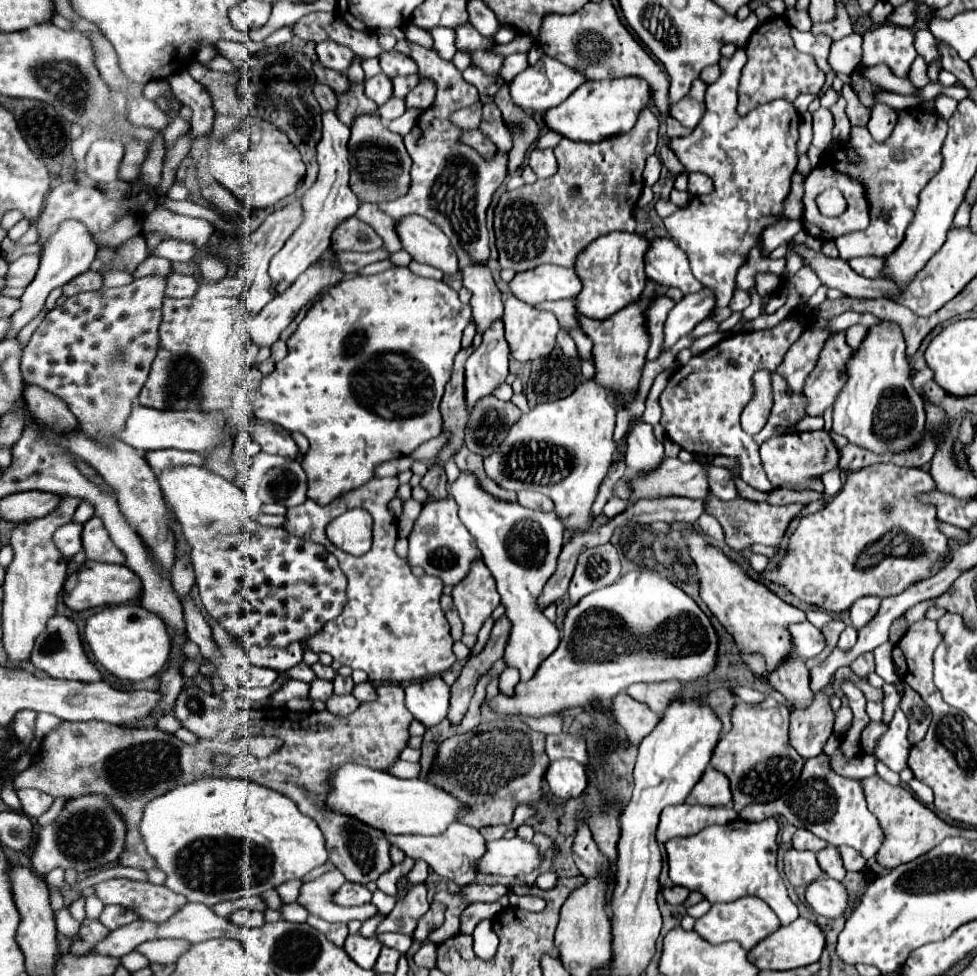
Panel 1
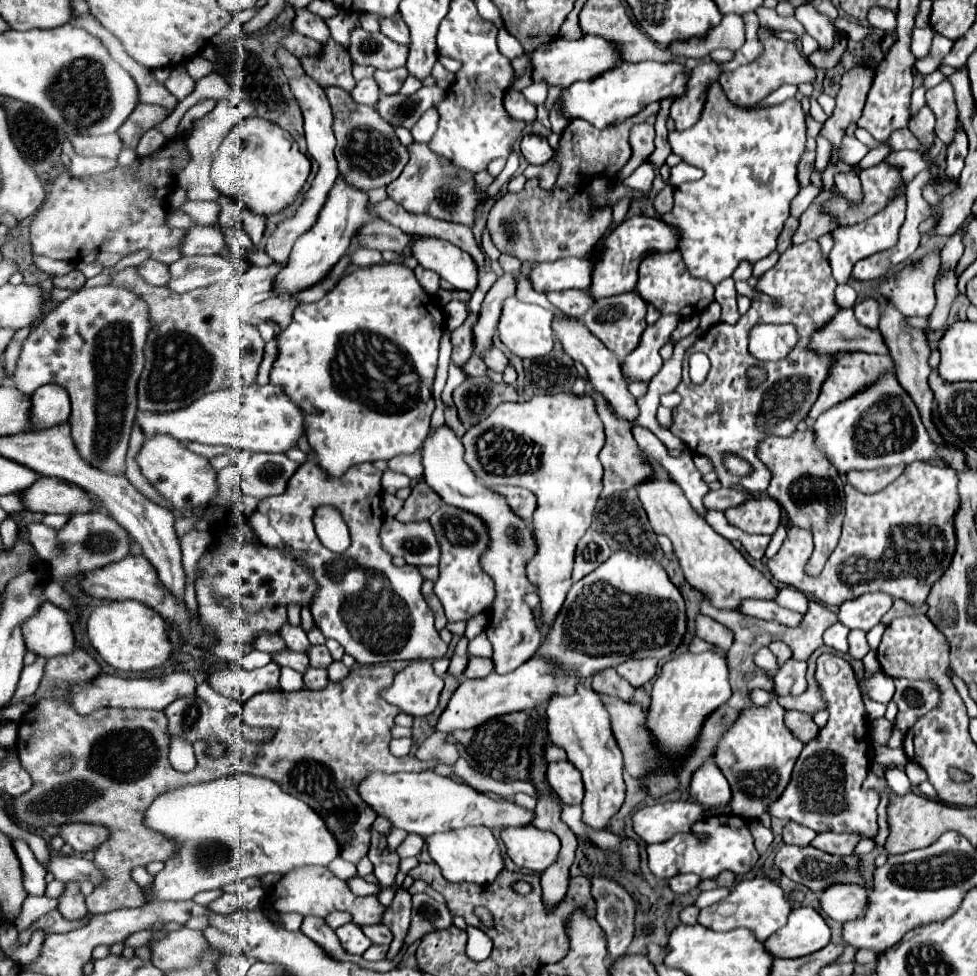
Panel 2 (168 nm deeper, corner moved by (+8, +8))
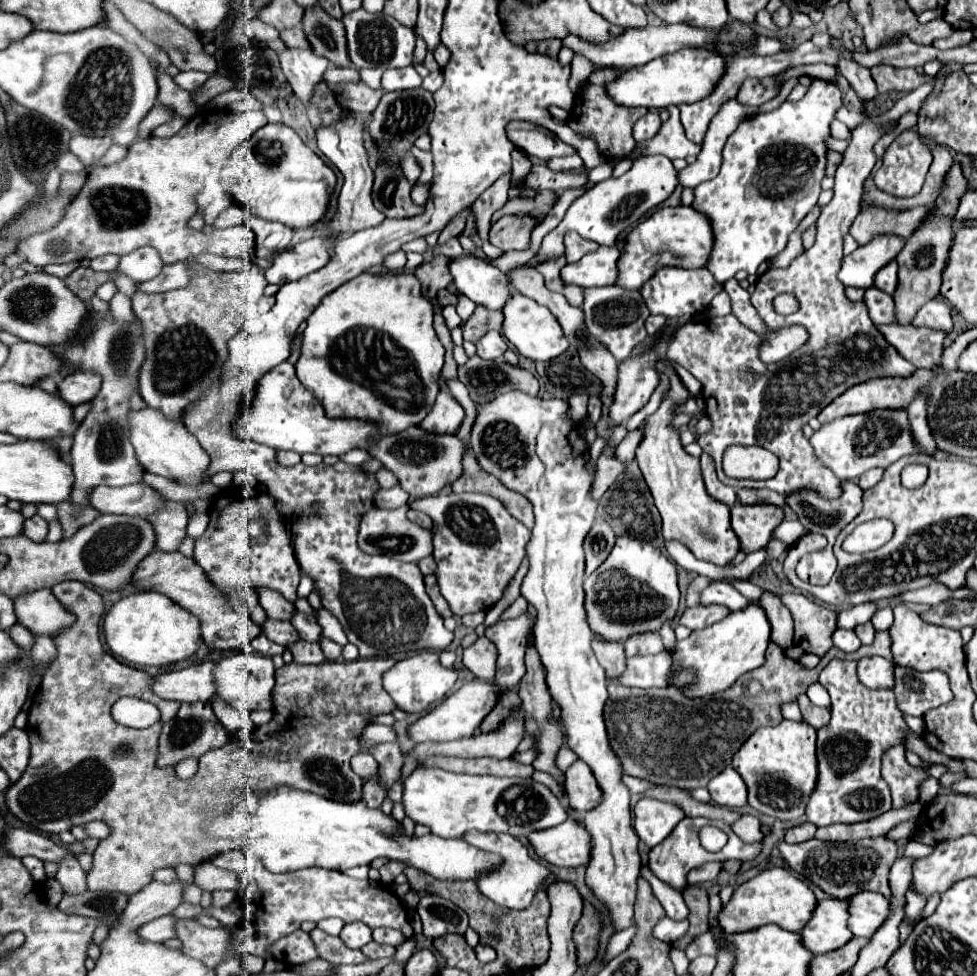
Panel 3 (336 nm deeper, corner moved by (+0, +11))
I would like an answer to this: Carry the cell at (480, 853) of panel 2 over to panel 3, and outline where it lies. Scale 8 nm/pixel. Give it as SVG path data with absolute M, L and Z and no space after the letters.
M469 831L465 835L465 841L471 843L471 845L475 845L475 847L479 847L479 849L483 849L483 851L499 853L505 859L505 863L503 863L501 869L497 869L491 875L485 875L485 877L477 879L477 885L479 885L481 893L487 895L493 903L497 903L501 907L507 907L507 909L525 909L525 907L531 905L531 901L533 901L533 897L535 897L535 893L539 889L547 891L549 885L553 883L553 881L549 881L549 877L553 877L553 873L549 871L549 867L545 863L541 863L539 859L531 857L529 851L527 851L527 847L519 839L515 839L511 835Z

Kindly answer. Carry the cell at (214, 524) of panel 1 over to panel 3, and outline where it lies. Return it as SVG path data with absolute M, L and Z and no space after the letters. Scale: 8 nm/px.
M143 407L139 411L131 409L129 419L131 419L131 423L129 423L131 445L135 449L139 463L147 471L151 471L155 475L171 477L171 479L175 479L179 483L187 483L187 485L195 485L195 483L203 481L203 473L209 467L209 455L203 451L203 447L197 443L195 435L191 435L181 421L165 419L165 415L161 415L161 411L153 411L151 407Z

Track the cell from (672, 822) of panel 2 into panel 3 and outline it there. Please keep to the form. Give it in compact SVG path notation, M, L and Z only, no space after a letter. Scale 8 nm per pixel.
M639 799L633 807L633 829L647 847L659 845L685 813L673 805L657 799Z

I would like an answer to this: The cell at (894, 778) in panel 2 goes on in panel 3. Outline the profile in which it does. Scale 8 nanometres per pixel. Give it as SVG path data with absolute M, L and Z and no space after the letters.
M929 777L929 779L923 783L921 789L923 789L923 791L921 791L921 805L929 805L929 803L937 797L937 793L939 793L939 789L941 789L941 783L939 783L939 779Z

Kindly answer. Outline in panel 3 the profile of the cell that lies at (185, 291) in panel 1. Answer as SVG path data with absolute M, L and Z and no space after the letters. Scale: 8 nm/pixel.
M139 247L137 251L123 255L117 265L117 271L131 277L135 283L157 277L161 269L163 269L163 261L157 255L157 251L153 251L151 247Z

